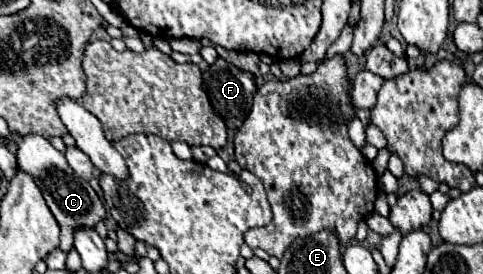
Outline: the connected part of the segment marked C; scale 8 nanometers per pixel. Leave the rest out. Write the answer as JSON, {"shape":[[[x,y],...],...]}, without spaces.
{"shape":[[[40,134],[22,136],[18,140],[16,158],[18,158],[18,168],[24,170],[26,174],[30,174],[34,178],[36,186],[40,186],[48,208],[52,210],[54,218],[58,220],[58,224],[62,228],[58,248],[68,254],[72,250],[72,226],[94,226],[98,220],[104,220],[106,212],[104,212],[102,200],[98,198],[98,194],[92,190],[92,186],[86,180],[76,178],[74,170],[68,166],[66,158],[64,158],[64,154],[60,150],[56,150],[50,144],[50,140]]]}

